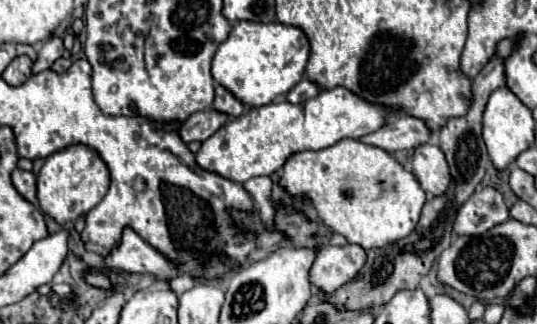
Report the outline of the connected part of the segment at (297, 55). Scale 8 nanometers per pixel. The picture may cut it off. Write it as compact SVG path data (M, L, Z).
M236 22L228 40L222 42L212 60L212 76L228 88L242 104L264 106L278 96L286 96L304 76L310 56L310 42L296 26L280 22Z

